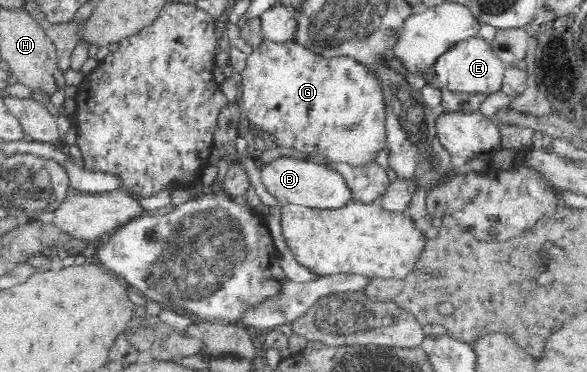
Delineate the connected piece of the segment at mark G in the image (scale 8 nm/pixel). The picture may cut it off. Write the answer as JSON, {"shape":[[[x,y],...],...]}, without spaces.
{"shape":[[[264,38],[262,44],[253,49],[252,54],[247,58],[246,68],[240,73],[242,78],[242,108],[244,113],[254,128],[258,128],[262,132],[268,132],[270,136],[274,136],[274,142],[278,146],[294,148],[296,150],[305,152],[306,154],[324,154],[325,160],[348,162],[352,165],[365,165],[371,163],[376,159],[376,154],[384,147],[386,147],[386,132],[385,132],[385,106],[383,101],[383,94],[379,87],[378,79],[374,78],[374,74],[370,73],[364,65],[359,65],[351,57],[345,55],[345,52],[338,52],[336,56],[329,56],[324,58],[319,54],[311,52],[305,46],[300,46],[293,41],[274,42],[270,39]]]}

